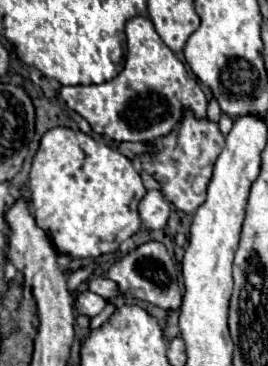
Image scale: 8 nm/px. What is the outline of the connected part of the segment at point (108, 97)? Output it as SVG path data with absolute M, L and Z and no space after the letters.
M136 16L126 24L128 54L124 70L98 86L62 86L64 102L86 118L94 132L104 134L116 142L152 142L164 136L180 120L184 108L192 108L196 116L206 116L208 100L196 78L188 74L184 64L160 40L150 18Z

